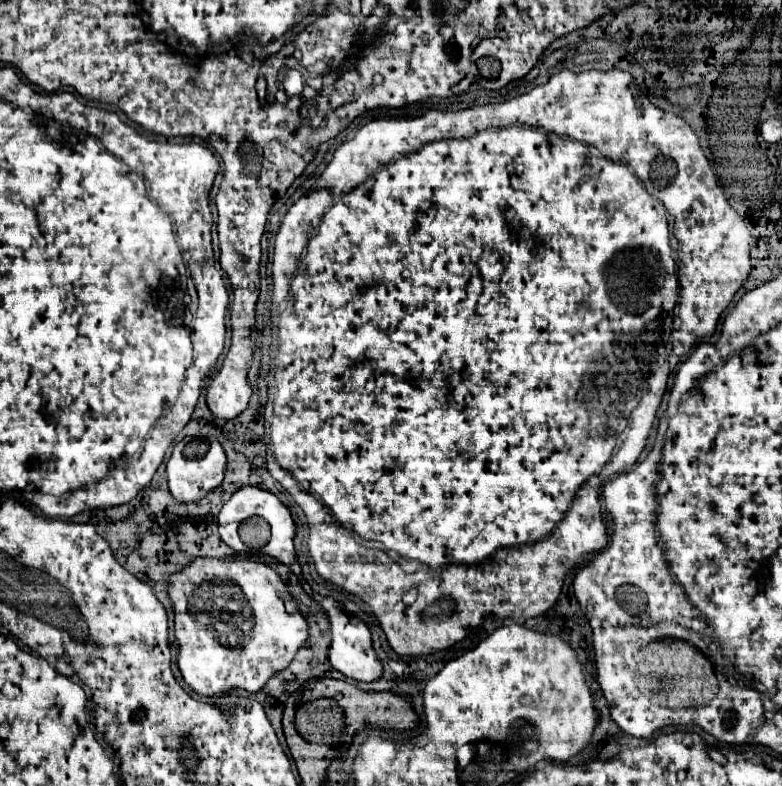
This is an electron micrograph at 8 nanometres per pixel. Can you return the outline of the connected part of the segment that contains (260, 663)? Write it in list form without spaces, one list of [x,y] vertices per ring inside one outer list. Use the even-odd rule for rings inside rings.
[[[198,557],[194,559],[186,569],[182,569],[180,573],[174,573],[170,577],[170,589],[168,589],[168,595],[174,603],[174,613],[176,613],[176,619],[174,619],[174,633],[176,633],[176,643],[180,647],[180,653],[178,653],[178,669],[184,677],[184,681],[200,695],[220,695],[222,691],[228,691],[232,687],[240,687],[240,689],[246,689],[250,693],[256,693],[258,689],[262,689],[266,685],[266,681],[276,673],[276,671],[282,671],[284,667],[288,667],[288,663],[294,659],[296,651],[304,645],[304,641],[308,639],[308,625],[306,625],[306,619],[302,617],[302,613],[298,611],[296,603],[292,601],[290,593],[286,591],[286,585],[282,583],[282,579],[278,577],[278,573],[268,567],[266,563],[258,563],[258,561],[250,561],[250,559],[206,559],[206,557]]]

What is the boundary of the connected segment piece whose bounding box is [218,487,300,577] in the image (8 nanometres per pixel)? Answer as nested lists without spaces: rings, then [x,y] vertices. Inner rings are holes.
[[[242,487],[242,489],[238,489],[238,491],[230,497],[230,501],[222,507],[222,511],[220,511],[220,515],[218,515],[218,531],[220,531],[222,541],[224,541],[228,547],[232,547],[234,551],[242,553],[242,551],[244,551],[244,543],[238,539],[238,525],[240,525],[244,519],[250,519],[250,517],[264,517],[264,519],[270,523],[270,527],[272,527],[272,539],[264,545],[264,553],[270,555],[270,557],[274,557],[274,559],[278,559],[280,563],[288,565],[288,567],[300,577],[300,565],[298,565],[298,561],[296,561],[294,543],[292,543],[292,539],[294,539],[294,521],[292,521],[292,515],[290,515],[290,511],[278,501],[278,497],[272,495],[270,491],[264,491],[264,489],[260,489],[260,487]]]

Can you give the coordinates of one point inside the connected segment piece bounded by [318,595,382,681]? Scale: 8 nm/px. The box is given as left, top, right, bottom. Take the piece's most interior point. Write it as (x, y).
(351, 653)

